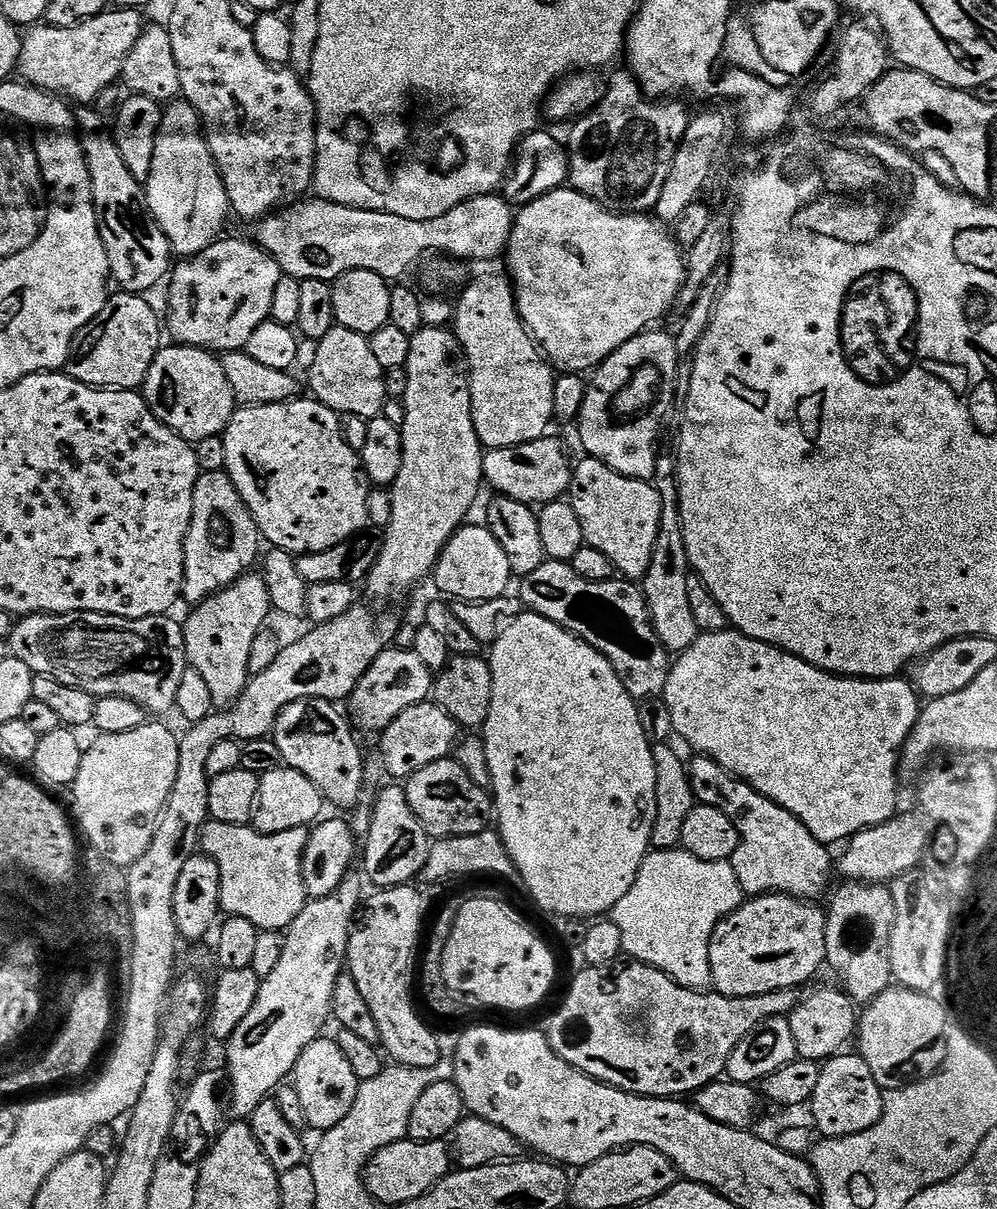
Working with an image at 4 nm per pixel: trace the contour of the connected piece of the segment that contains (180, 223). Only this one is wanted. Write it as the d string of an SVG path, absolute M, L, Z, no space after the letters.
M177 98L163 109L164 117L154 142L154 166L146 185L148 211L166 234L177 257L197 256L225 235L224 223L230 217L226 186L210 154L200 116L190 102Z

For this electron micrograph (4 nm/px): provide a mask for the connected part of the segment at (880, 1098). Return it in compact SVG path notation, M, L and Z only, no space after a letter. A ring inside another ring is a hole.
M837 1054L820 1064L818 1087L810 1101L812 1116L821 1137L842 1137L864 1132L878 1122L884 1113L885 1089L874 1082L870 1066L858 1054Z

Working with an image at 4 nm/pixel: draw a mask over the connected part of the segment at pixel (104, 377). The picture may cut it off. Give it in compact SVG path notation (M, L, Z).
M117 291L109 295L101 312L73 338L67 375L91 388L139 389L161 350L160 332L162 336L161 313L159 316L152 309L148 298L135 292Z

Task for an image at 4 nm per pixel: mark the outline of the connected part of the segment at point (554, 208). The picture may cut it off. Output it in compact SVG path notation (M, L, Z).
M565 186L538 198L534 202L523 205L515 213L512 222L512 233L508 239L506 249L506 261L508 260L507 275L510 277L513 288L516 292L516 305L520 311L520 319L524 321L532 339L540 345L540 351L544 353L553 369L564 374L588 374L600 367L610 354L614 354L630 338L647 332L656 324L668 311L677 307L680 291L684 288L684 281L688 279L686 267L686 256L681 245L676 243L675 235L670 231L669 225L657 220L652 214L617 214L603 208L598 202L586 198L581 192L575 192L570 186Z

